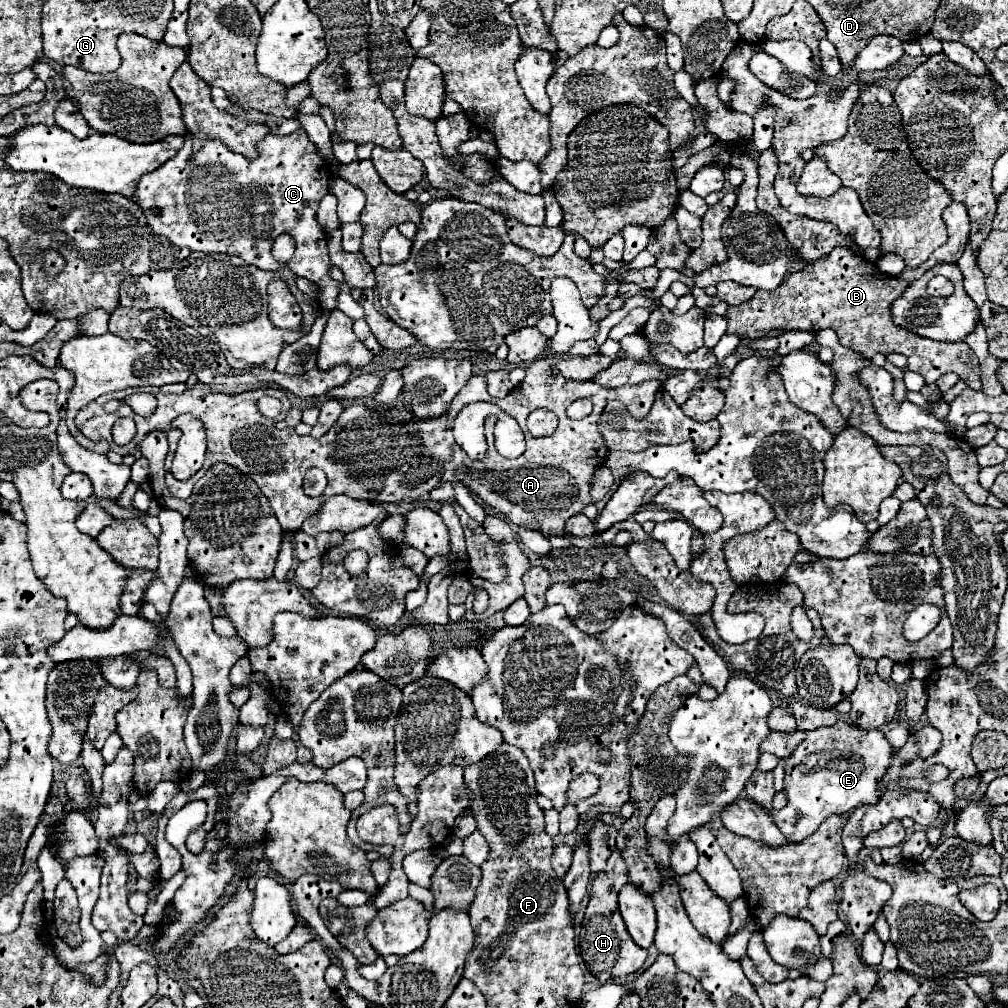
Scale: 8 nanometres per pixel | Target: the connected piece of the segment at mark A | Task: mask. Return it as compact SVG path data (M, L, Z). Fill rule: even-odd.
M546 358L534 362L526 370L526 378L522 384L512 388L512 392L502 398L494 400L488 390L486 390L486 380L484 376L472 376L458 392L458 396L452 400L448 412L444 412L438 420L418 420L416 416L410 416L406 410L398 408L386 408L386 410L370 410L366 406L352 406L342 412L338 418L338 424L334 424L320 440L312 436L298 436L294 428L282 428L278 430L276 424L285 419L288 411L282 411L276 418L266 418L258 410L258 400L260 396L274 396L278 400L288 400L284 390L278 388L260 388L260 390L250 390L242 392L236 396L228 394L218 394L210 390L186 390L184 394L162 394L154 386L144 386L144 388L126 388L120 392L112 392L106 396L100 396L98 400L90 402L86 408L82 408L76 416L76 426L78 430L90 438L90 440L100 440L106 438L110 442L110 450L118 454L130 454L130 450L136 448L136 440L142 440L150 430L164 430L168 434L170 442L170 452L166 458L166 486L172 496L176 498L188 498L192 492L192 486L198 478L204 476L204 472L216 464L216 462L226 462L236 466L240 472L248 474L264 492L264 496L270 500L272 510L280 522L280 526L286 532L296 532L300 530L302 522L310 518L314 512L318 512L318 502L328 500L330 496L336 494L346 494L352 498L362 498L362 500L380 500L380 502L396 502L396 500L418 500L422 494L428 494L432 488L436 488L440 482L464 482L472 494L480 496L480 500L492 508L496 508L500 514L506 514L506 518L514 524L526 524L532 530L540 530L544 536L548 534L570 534L576 536L590 536L594 534L594 522L586 518L582 508L590 504L590 482L594 468L598 468L606 460L606 448L602 444L602 436L596 428L598 416L602 414L606 402L610 400L620 400L626 404L630 414L634 418L646 416L650 410L656 392L660 390L658 380L646 380L644 384L634 384L634 386L620 386L620 388L604 388L596 382L574 382L566 380L562 376L552 378L550 376L550 362ZM136 392L152 392L158 398L158 408L152 416L140 418L130 406L122 404L116 412L108 414L104 410L104 404L112 398L126 398ZM578 398L590 398L594 404L594 412L578 422L572 422L566 418L566 408L578 400ZM470 402L494 402L502 406L512 418L518 420L520 428L526 434L526 452L516 458L516 460L506 460L502 458L496 448L494 448L494 422L496 416L486 418L486 438L488 438L488 460L484 464L474 462L468 458L468 454L456 444L452 436L452 424L458 412L470 404ZM536 408L548 408L552 410L560 424L554 434L546 438L532 438L530 432L526 430L526 418L532 410ZM190 412L192 416L200 418L204 428L206 428L206 440L208 440L208 450L206 450L206 460L204 466L198 470L198 474L186 482L180 482L172 476L170 464L172 456L176 450L176 444L180 440L180 430L170 428L170 422L184 414ZM118 416L132 416L136 422L136 436L126 444L118 446L112 436L112 424L118 420ZM310 468L320 468L328 476L328 488L324 492L324 498L308 498L302 490L304 474Z

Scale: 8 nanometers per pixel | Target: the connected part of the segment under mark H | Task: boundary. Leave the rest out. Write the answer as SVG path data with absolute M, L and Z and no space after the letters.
M614 850L606 868L592 878L590 902L588 902L588 908L586 908L586 914L582 920L582 930L580 930L580 952L586 962L586 968L602 984L606 984L614 978L622 978L626 974L638 972L638 946L634 944L634 940L630 938L630 934L622 922L622 916L618 912L618 900L616 900L622 884L626 884L626 882L628 882L626 860L622 858L620 852Z

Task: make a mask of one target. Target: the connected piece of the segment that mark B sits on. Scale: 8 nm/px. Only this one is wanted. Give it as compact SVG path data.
M836 246L828 256L816 260L814 264L806 264L798 272L792 272L778 290L758 290L746 304L730 306L726 312L728 334L736 334L744 340L756 340L768 336L770 332L780 334L790 330L806 330L816 334L832 328L842 346L858 352L864 358L872 358L878 352L884 356L892 352L904 354L908 358L908 370L918 372L926 384L936 382L946 372L954 372L966 380L970 388L980 390L978 358L966 342L934 342L892 322L890 306L904 294L906 288L906 280L886 276L874 262L856 254L850 246Z

